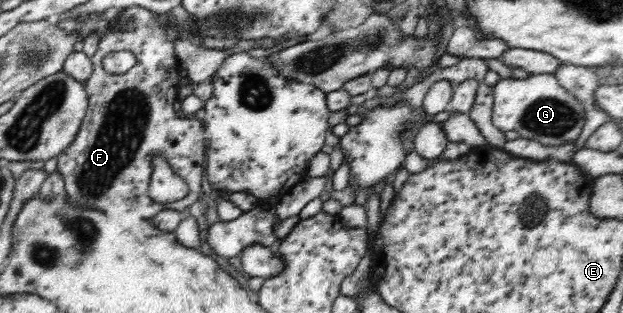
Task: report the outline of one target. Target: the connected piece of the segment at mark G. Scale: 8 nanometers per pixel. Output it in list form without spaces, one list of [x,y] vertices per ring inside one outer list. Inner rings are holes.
[[[530,74],[527,79],[501,79],[493,88],[492,124],[503,133],[515,131],[525,140],[547,148],[573,144],[585,127],[583,102],[567,91],[551,74]]]

